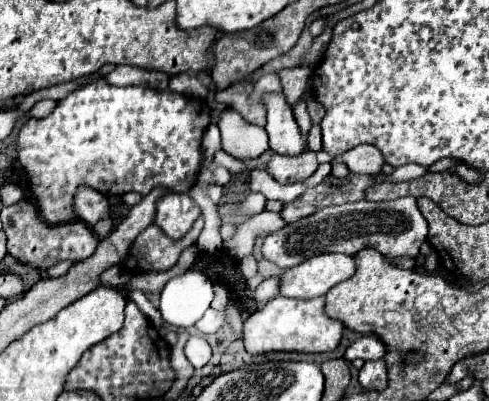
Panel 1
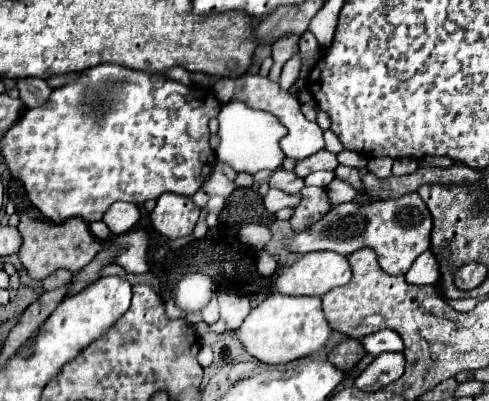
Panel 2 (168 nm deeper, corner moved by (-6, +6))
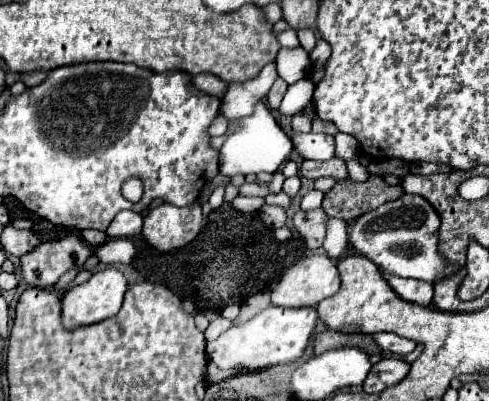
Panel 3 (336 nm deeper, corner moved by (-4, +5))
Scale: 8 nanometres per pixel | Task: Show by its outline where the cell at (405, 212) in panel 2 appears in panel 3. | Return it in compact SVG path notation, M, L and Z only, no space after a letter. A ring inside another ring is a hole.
M406 193L400 199L354 219L348 241L354 249L388 273L428 281L434 285L446 277L452 277L460 269L458 265L442 259L442 253L438 251L438 229L440 215L434 211L434 207L424 197Z

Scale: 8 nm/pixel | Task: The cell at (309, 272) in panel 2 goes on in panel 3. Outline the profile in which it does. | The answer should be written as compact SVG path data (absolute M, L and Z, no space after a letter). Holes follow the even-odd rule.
M308 255L298 259L278 281L272 291L272 305L278 307L318 307L318 303L340 289L340 275L336 269L336 261L326 255Z

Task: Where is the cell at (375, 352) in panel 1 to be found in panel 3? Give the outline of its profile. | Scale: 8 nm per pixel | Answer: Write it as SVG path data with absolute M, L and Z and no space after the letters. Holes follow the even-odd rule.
M376 333L374 335L374 341L384 349L384 351L390 351L390 353L396 353L396 355L408 355L414 351L416 343L412 339L406 339L406 337L400 337L400 335L394 335L394 333Z

